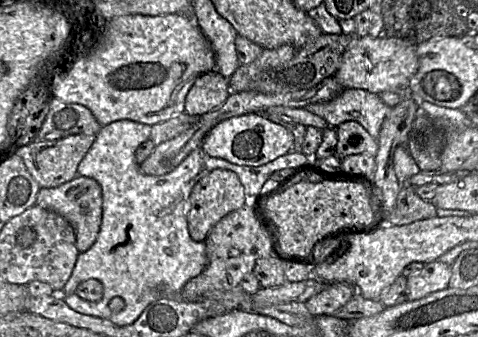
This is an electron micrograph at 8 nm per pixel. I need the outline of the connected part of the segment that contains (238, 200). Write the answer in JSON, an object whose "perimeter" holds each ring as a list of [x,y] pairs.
{"perimeter":[[[225,169],[211,171],[197,182],[190,195],[188,230],[191,238],[196,242],[204,242],[222,218],[245,206],[249,199],[236,173]]]}

